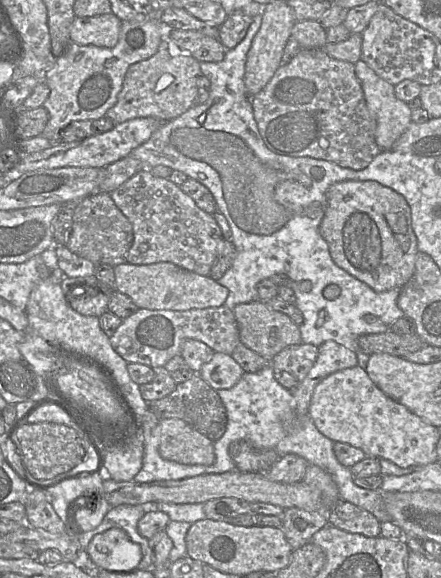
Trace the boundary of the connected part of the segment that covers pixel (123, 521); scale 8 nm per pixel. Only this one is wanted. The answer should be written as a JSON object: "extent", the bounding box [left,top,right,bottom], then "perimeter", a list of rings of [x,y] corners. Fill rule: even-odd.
{"extent":[78,504,150,552],"perimeter":[[[122,504],[111,507],[102,522],[94,529],[78,534],[81,548],[86,550],[94,536],[103,533],[110,528],[123,529],[129,538],[138,544],[142,552],[150,552],[149,540],[141,536],[137,525],[141,517],[146,513],[148,506]]]}

